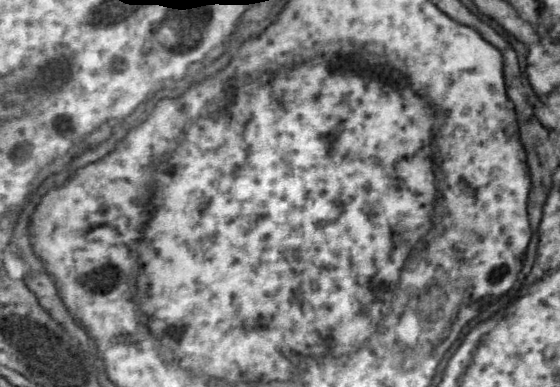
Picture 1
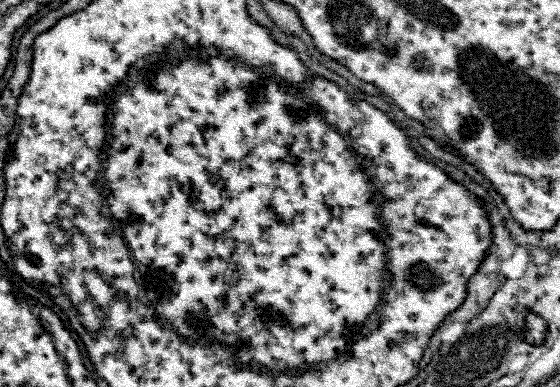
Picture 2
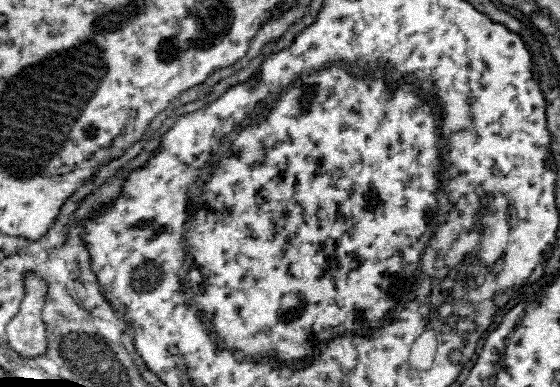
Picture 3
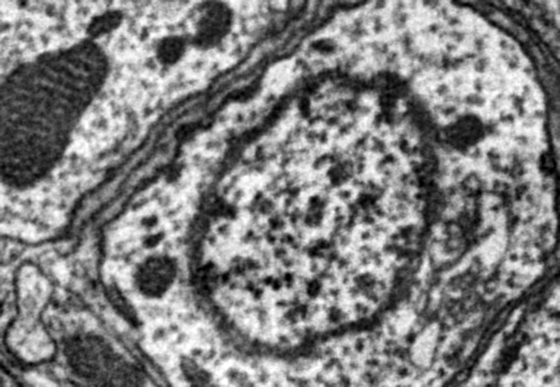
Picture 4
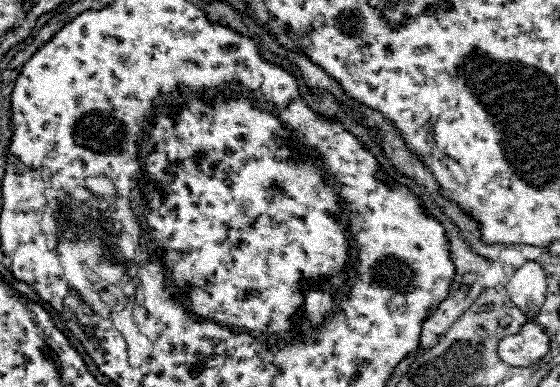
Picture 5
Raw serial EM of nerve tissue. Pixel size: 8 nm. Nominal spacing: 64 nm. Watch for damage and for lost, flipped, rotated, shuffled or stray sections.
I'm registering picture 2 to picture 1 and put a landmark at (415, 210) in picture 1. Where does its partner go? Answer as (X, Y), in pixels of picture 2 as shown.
(117, 198)

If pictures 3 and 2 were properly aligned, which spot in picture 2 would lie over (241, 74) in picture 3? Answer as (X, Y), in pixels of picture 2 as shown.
(318, 74)

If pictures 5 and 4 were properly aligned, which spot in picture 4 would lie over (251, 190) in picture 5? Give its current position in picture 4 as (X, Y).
(308, 190)

